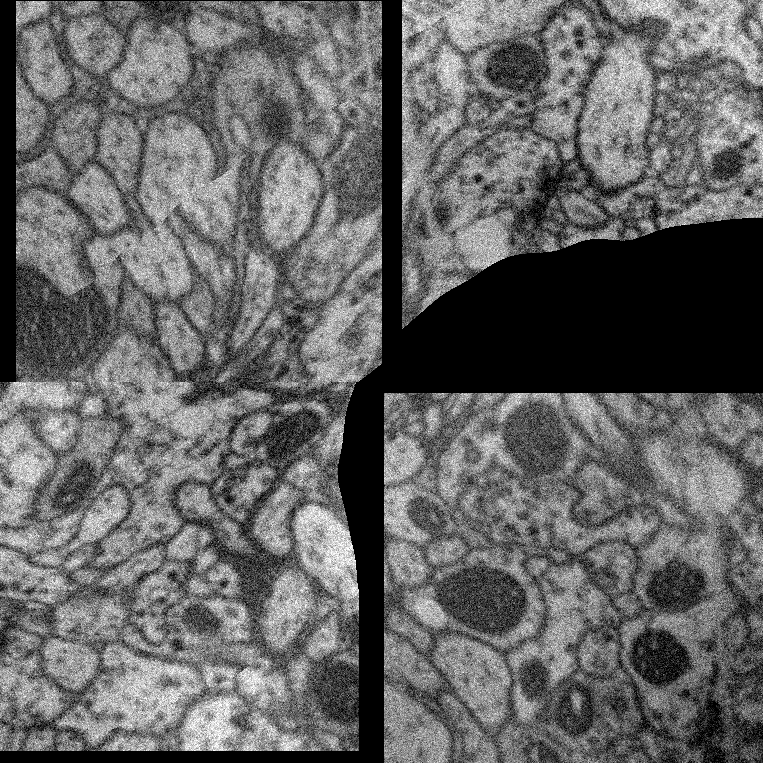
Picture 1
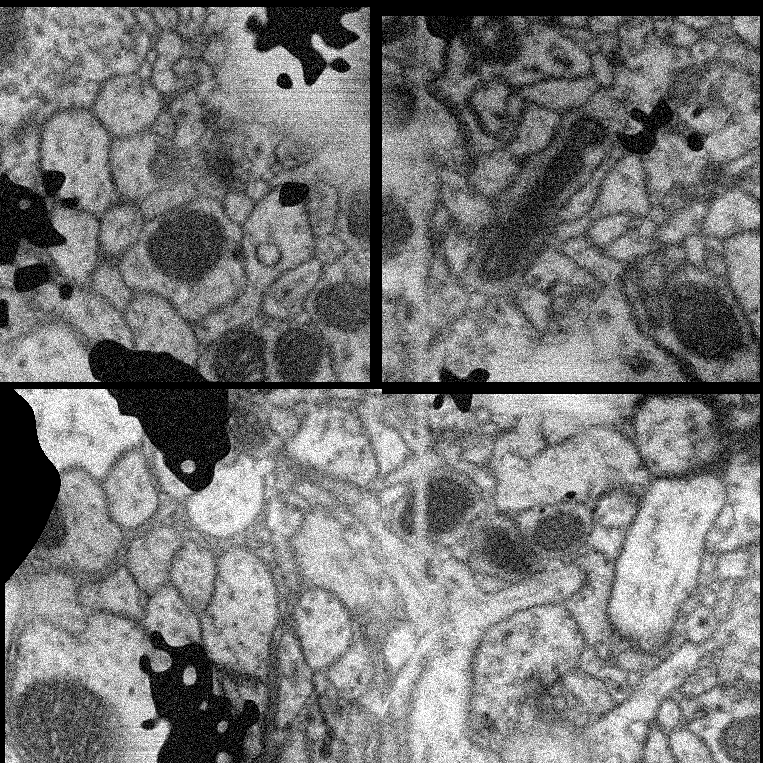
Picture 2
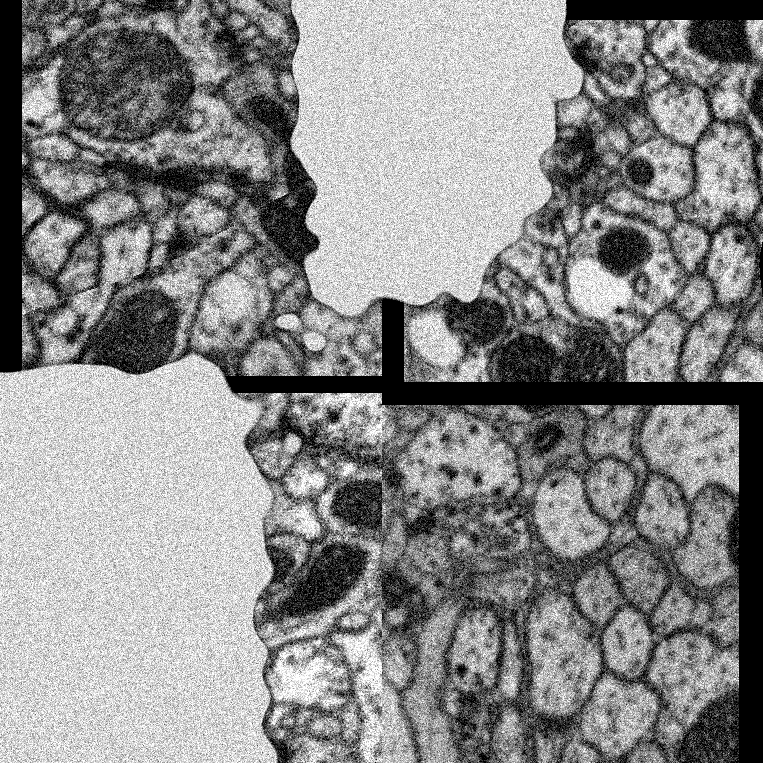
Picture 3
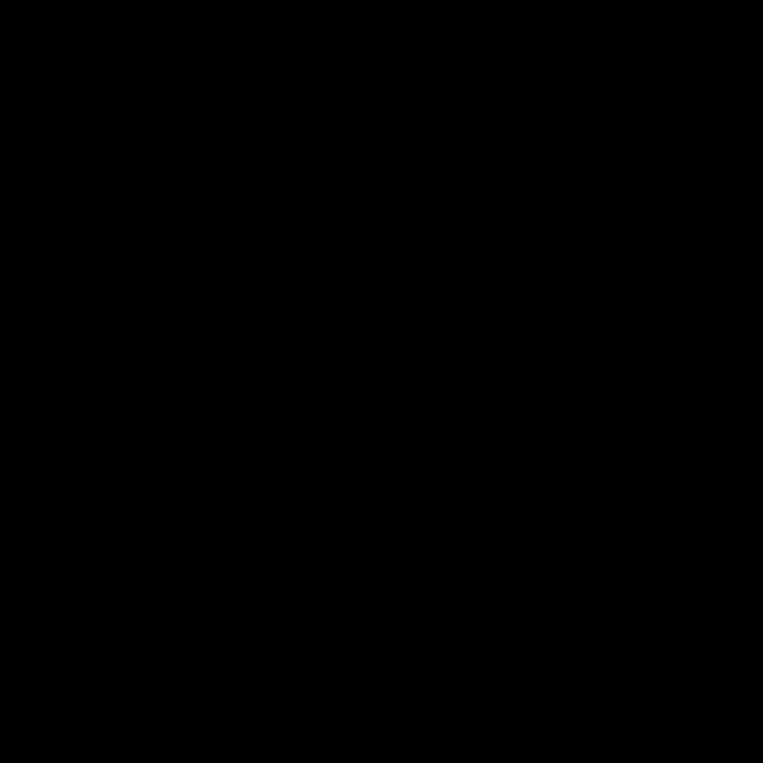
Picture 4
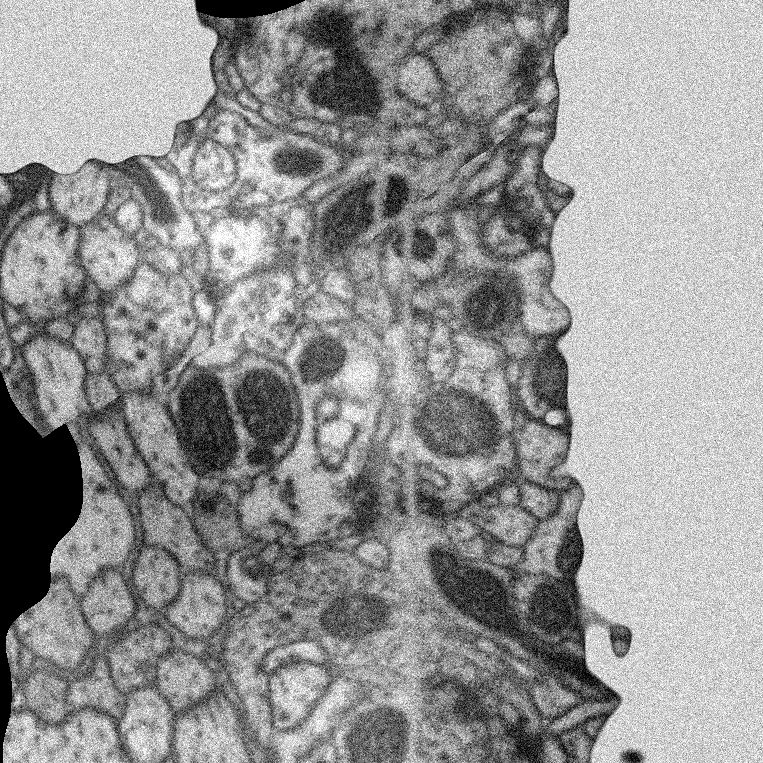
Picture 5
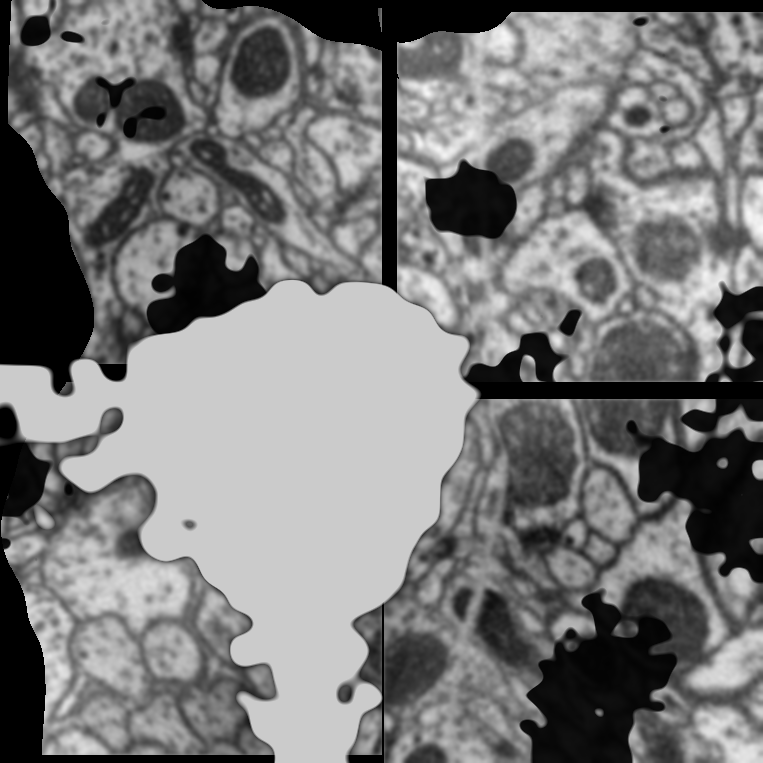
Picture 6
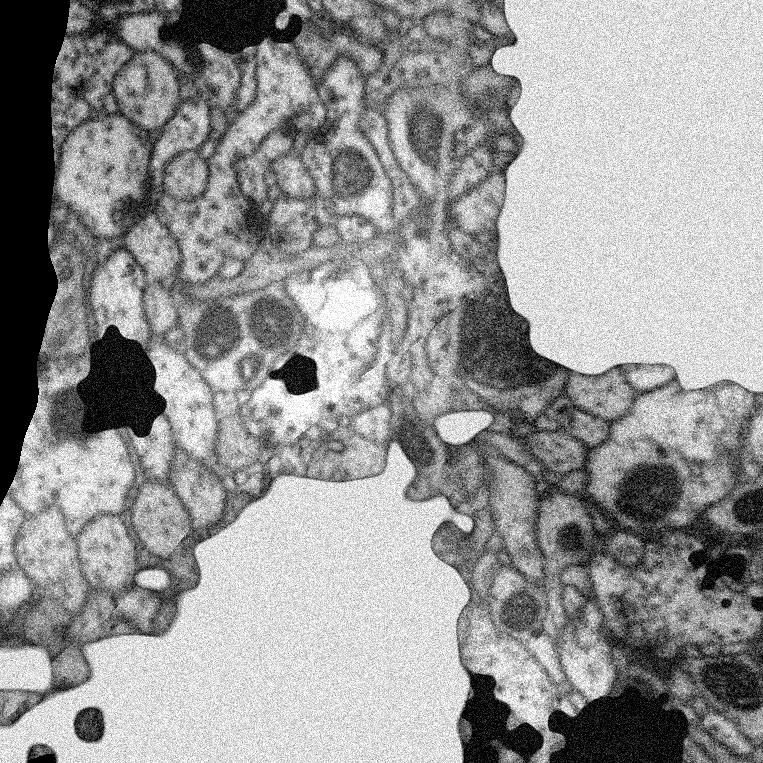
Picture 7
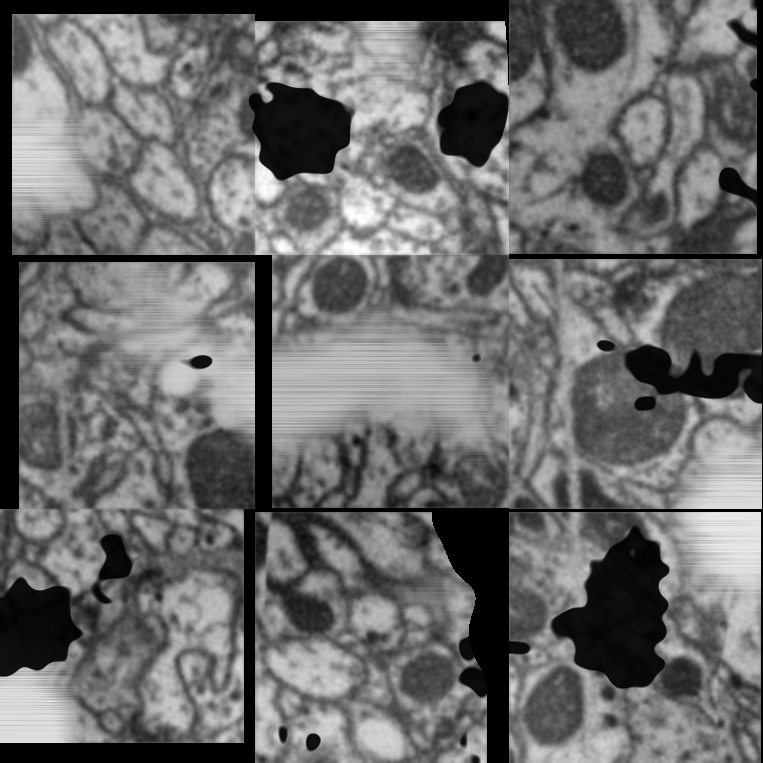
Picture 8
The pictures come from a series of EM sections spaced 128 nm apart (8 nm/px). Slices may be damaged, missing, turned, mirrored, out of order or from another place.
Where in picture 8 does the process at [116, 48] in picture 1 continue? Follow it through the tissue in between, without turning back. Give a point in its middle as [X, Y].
[109, 146]

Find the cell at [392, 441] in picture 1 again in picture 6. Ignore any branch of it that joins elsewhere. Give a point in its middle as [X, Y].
[190, 196]

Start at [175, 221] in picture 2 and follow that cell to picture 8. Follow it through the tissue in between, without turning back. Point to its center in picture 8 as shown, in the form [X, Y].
[403, 436]

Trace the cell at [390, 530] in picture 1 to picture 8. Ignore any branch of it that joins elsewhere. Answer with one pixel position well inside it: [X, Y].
[38, 517]

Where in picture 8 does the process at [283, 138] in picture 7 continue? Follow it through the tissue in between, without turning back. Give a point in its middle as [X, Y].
[116, 521]

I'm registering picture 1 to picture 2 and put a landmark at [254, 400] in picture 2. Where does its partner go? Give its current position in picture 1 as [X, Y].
[563, 749]

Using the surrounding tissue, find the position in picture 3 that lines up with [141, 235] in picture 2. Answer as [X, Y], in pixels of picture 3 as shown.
[667, 236]

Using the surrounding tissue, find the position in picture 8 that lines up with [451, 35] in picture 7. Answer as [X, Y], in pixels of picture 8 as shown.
[49, 345]

